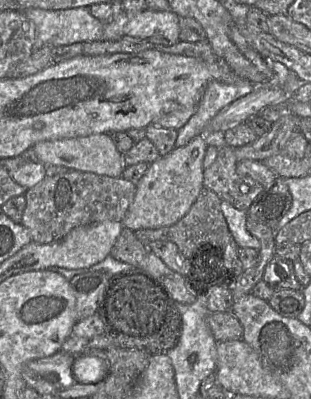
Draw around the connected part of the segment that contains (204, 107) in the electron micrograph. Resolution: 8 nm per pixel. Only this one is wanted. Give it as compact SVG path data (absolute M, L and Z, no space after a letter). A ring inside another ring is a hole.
M236 78L233 83L210 81L197 105L196 112L182 128L177 130L175 148L187 145L192 138L202 134L218 112L232 102L249 94L254 88L253 83L242 78Z

